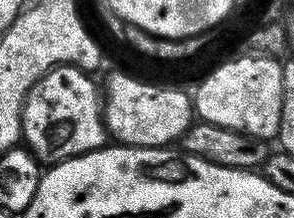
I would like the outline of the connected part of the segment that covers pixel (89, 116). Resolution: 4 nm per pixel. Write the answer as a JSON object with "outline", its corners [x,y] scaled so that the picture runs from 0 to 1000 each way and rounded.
{"outline":[[[187,303],[112,390],[82,454],[71,532],[71,619],[102,656],[150,670],[150,725],[163,752],[204,748],[245,716],[276,716],[357,674],[371,647],[350,550],[344,408],[259,303]]]}

